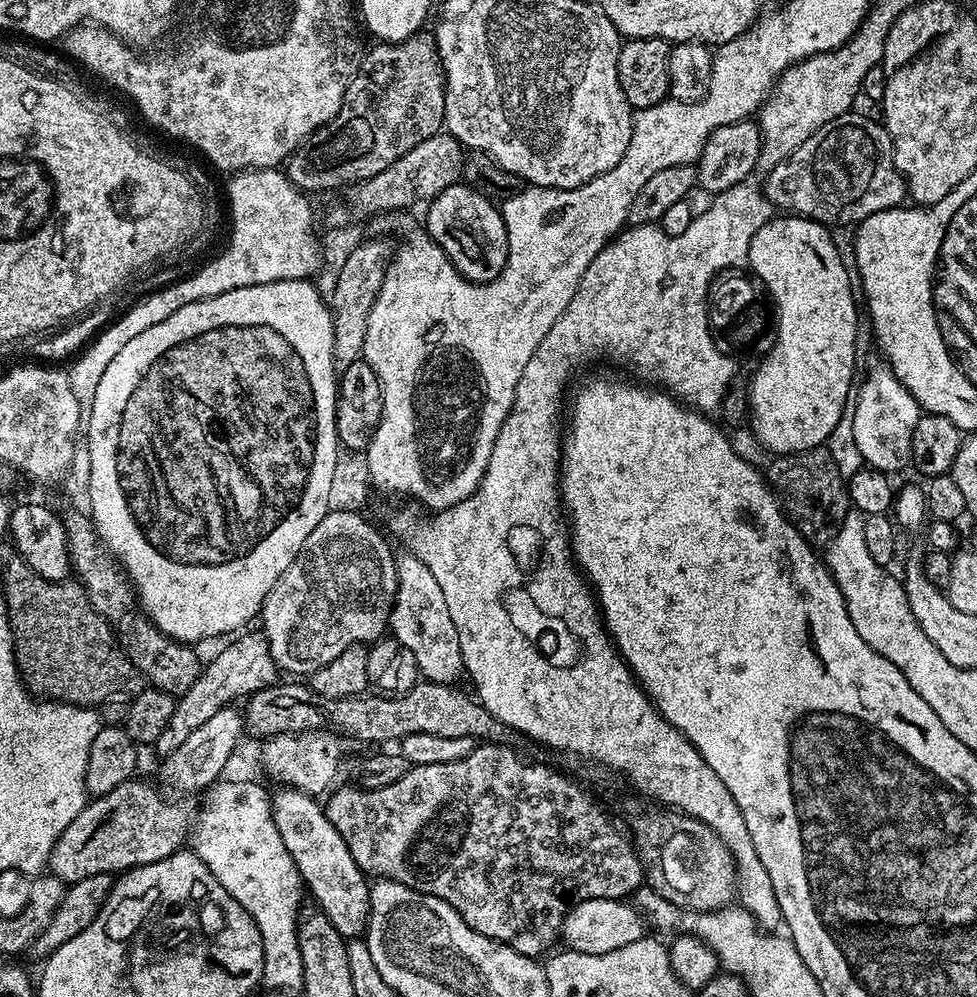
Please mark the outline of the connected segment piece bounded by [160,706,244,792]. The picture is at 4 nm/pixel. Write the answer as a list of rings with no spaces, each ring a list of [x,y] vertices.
[[[234,706],[223,708],[214,714],[205,725],[198,726],[198,729],[194,730],[177,750],[163,757],[161,776],[178,790],[205,791],[221,779],[224,774],[222,772],[225,770],[240,736],[243,735],[243,729],[243,713]]]

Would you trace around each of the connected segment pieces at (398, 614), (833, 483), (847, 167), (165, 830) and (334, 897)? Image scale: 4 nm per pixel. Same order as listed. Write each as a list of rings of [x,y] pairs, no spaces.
[[[407,550],[397,560],[395,557],[394,574],[397,585],[389,609],[389,629],[393,639],[414,654],[423,679],[435,684],[457,683],[456,680],[464,672],[461,647],[458,646],[457,630],[446,607],[446,598],[443,597],[434,574]]]
[[[824,450],[796,452],[793,456],[776,456],[773,461],[768,472],[766,468],[766,480],[778,497],[784,515],[809,544],[831,544],[836,536],[836,529],[850,511],[850,501],[841,471],[829,453]]]
[[[856,110],[845,112],[834,118],[834,122],[826,122],[817,132],[810,134],[802,146],[798,146],[783,162],[772,167],[765,180],[768,181],[762,184],[762,191],[777,209],[788,214],[807,216],[809,220],[816,220],[825,226],[859,225],[870,214],[897,207],[906,198],[906,181],[893,165],[890,141],[883,123],[876,121],[875,124],[859,116]]]
[[[133,778],[114,786],[110,794],[89,799],[81,807],[78,818],[70,822],[62,830],[58,842],[54,842],[54,850],[50,850],[47,871],[64,881],[65,885],[82,882],[82,878],[90,878],[93,874],[123,874],[130,868],[142,868],[150,862],[166,860],[170,854],[181,851],[190,836],[190,820],[188,812],[171,804],[166,797],[160,796],[156,788],[151,788],[141,778]]]
[[[281,787],[280,792],[271,793],[272,821],[282,834],[282,846],[294,860],[303,887],[308,892],[316,907],[321,908],[330,918],[330,926],[338,930],[345,938],[356,938],[365,931],[368,923],[368,890],[369,877],[354,862],[342,834],[334,830],[328,820],[328,813],[323,807],[315,804],[313,797],[297,788]]]

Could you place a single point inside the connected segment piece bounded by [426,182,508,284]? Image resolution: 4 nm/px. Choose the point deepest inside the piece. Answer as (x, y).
(463, 211)

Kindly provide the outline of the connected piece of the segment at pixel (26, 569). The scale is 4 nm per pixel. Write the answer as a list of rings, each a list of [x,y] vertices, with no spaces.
[[[9,554],[4,560],[4,592],[2,592],[2,598],[8,607],[10,643],[12,645],[12,651],[16,653],[16,670],[19,679],[24,682],[25,689],[27,689],[33,697],[43,698],[45,701],[55,702],[60,706],[96,708],[101,704],[105,704],[107,700],[131,698],[136,696],[139,692],[144,691],[146,687],[144,675],[134,667],[130,662],[130,658],[126,658],[126,654],[120,649],[120,643],[116,641],[115,634],[112,633],[112,627],[97,614],[94,610],[94,606],[90,606],[90,598],[86,598],[84,588],[75,579],[47,580],[38,574],[34,574],[34,570],[30,570],[30,566],[26,566],[26,562],[22,557],[15,554]]]

